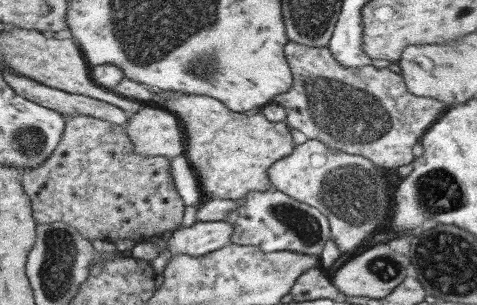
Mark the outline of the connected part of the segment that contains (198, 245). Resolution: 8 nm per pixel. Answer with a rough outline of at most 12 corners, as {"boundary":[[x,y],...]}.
{"boundary":[[223,220],[194,222],[173,230],[166,247],[198,257],[228,244]]}

